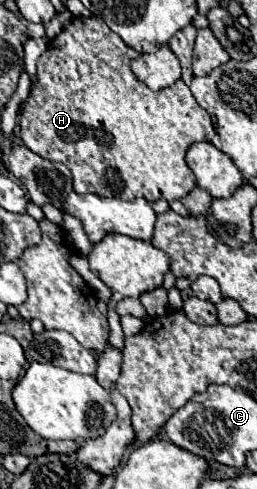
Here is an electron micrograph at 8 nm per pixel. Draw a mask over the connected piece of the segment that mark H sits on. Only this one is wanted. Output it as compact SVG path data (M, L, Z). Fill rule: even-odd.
M74 16L72 22L66 26L66 30L62 30L56 38L50 40L46 52L36 60L36 82L32 82L32 90L28 94L28 98L22 102L20 106L20 138L24 142L26 148L30 148L32 152L40 154L42 158L48 158L52 162L62 162L70 168L72 176L74 176L74 192L78 194L98 194L98 196L106 196L106 198L122 198L122 200L134 200L134 198L146 198L148 202L154 202L158 198L164 198L168 202L172 200L180 200L184 198L194 186L196 186L196 178L192 174L192 170L186 166L186 150L188 146L192 146L194 142L202 142L214 136L214 124L210 114L206 114L206 110L202 110L202 106L198 106L198 102L194 100L190 88L178 80L172 86L164 88L164 90L150 90L146 84L142 84L130 70L130 58L126 56L128 46L122 42L122 38L118 38L118 34L114 34L98 16Z

